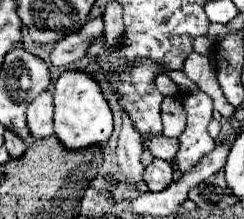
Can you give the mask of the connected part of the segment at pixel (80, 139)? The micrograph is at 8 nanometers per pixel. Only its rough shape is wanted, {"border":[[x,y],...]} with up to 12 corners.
{"border":[[62,72],[54,136],[66,150],[106,146],[112,112],[98,82]]}

